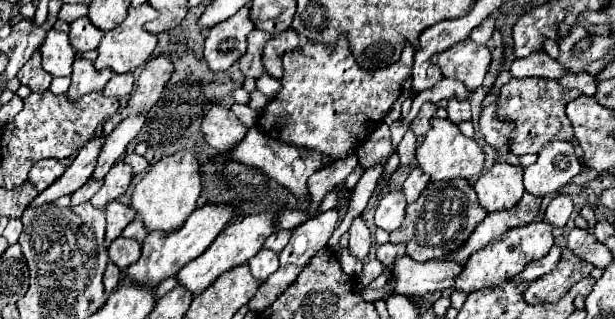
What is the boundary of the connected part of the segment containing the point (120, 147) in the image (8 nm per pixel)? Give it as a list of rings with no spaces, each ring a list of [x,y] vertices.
[[[136,115],[136,117],[130,117],[130,119],[124,119],[104,141],[102,145],[102,151],[96,159],[96,167],[94,167],[94,175],[92,179],[94,181],[100,181],[104,179],[104,175],[108,173],[108,169],[120,159],[120,155],[124,153],[126,145],[138,135],[138,131],[142,129],[144,125],[144,115]]]

